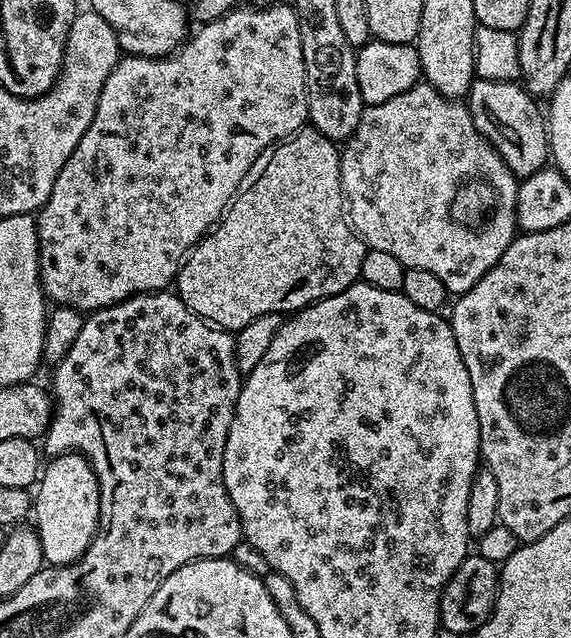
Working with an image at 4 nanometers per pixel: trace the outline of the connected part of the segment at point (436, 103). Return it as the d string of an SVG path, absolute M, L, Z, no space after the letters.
M426 81L415 83L406 93L398 93L398 97L390 97L390 101L373 103L365 106L358 129L343 144L340 153L340 180L344 186L346 200L346 215L355 232L364 240L365 244L373 251L390 253L402 261L404 268L427 269L434 273L442 285L446 285L449 296L459 297L465 295L482 276L486 274L495 263L506 253L512 240L518 234L516 226L516 198L520 188L516 174L508 168L506 161L492 147L492 142L474 125L471 113L461 100L447 99L438 89L434 89Z

